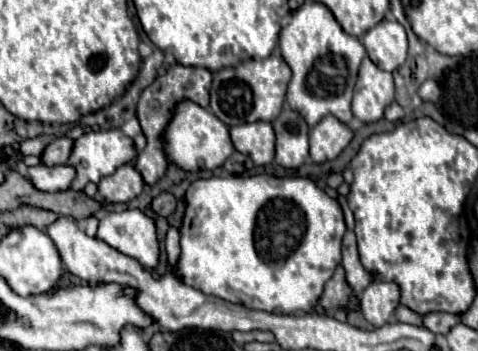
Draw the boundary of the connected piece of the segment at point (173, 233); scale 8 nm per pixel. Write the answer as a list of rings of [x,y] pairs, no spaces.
[[[171,227],[167,231],[167,239],[165,239],[165,249],[167,249],[167,261],[171,267],[171,273],[175,273],[177,269],[177,257],[181,255],[181,247],[179,247],[179,231],[175,227]]]

